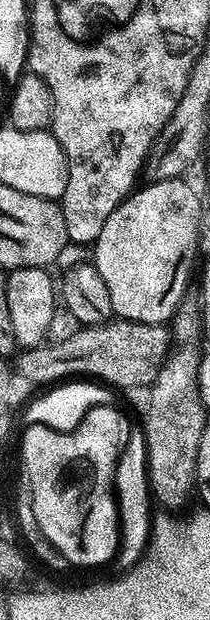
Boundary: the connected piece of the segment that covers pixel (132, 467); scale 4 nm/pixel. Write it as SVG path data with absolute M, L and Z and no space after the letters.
M135 429L117 459L114 494L118 509L119 542L115 556L119 570L126 571L141 559L142 553L149 545L152 530L153 509L151 509L151 492L148 481L148 463L146 461L145 435Z

